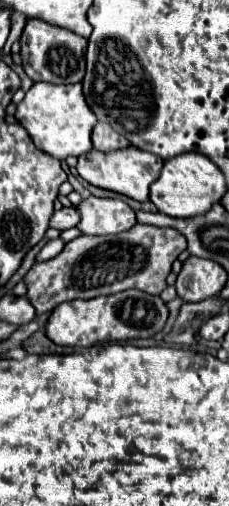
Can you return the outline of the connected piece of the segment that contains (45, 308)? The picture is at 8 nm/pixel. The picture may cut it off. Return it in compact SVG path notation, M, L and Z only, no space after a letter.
M135 224L131 230L113 236L77 236L75 240L67 242L65 248L55 258L35 264L25 274L23 280L27 284L27 300L35 306L37 314L49 314L55 306L67 300L77 300L77 298L89 300L103 294L117 294L129 288L137 288L147 294L159 296L167 288L165 278L171 272L171 264L185 248L187 248L187 240L175 228L157 228L145 224Z

